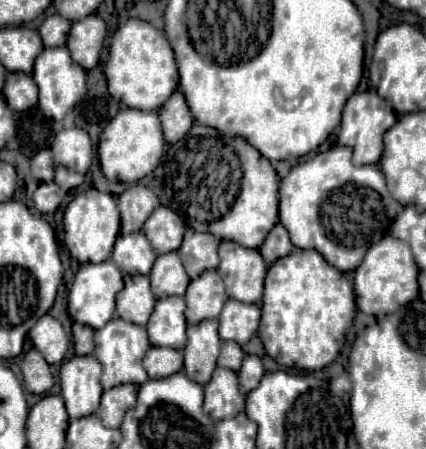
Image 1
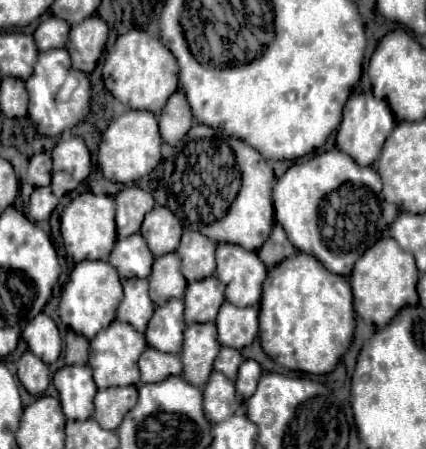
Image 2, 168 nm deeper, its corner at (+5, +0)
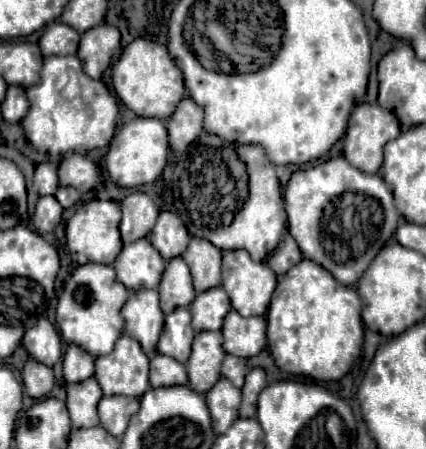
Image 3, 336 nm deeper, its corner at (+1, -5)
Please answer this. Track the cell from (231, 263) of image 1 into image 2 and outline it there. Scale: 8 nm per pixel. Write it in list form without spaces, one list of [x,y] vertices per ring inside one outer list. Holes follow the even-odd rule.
[[[231,243],[217,245],[215,277],[225,285],[225,299],[237,307],[255,307],[261,301],[267,267],[253,251]]]

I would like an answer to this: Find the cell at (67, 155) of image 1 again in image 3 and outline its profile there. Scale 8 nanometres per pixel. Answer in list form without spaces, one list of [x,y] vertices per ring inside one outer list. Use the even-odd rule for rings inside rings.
[[[71,152],[59,164],[59,184],[73,186],[79,192],[89,192],[99,178],[97,166],[81,152]]]

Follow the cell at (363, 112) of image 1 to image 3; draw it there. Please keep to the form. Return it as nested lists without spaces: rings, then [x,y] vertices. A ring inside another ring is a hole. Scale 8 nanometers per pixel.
[[[357,104],[349,118],[349,128],[343,140],[343,156],[353,164],[355,168],[361,168],[363,172],[375,174],[381,168],[383,160],[383,146],[399,136],[399,120],[393,116],[393,112],[383,110],[379,104]]]

